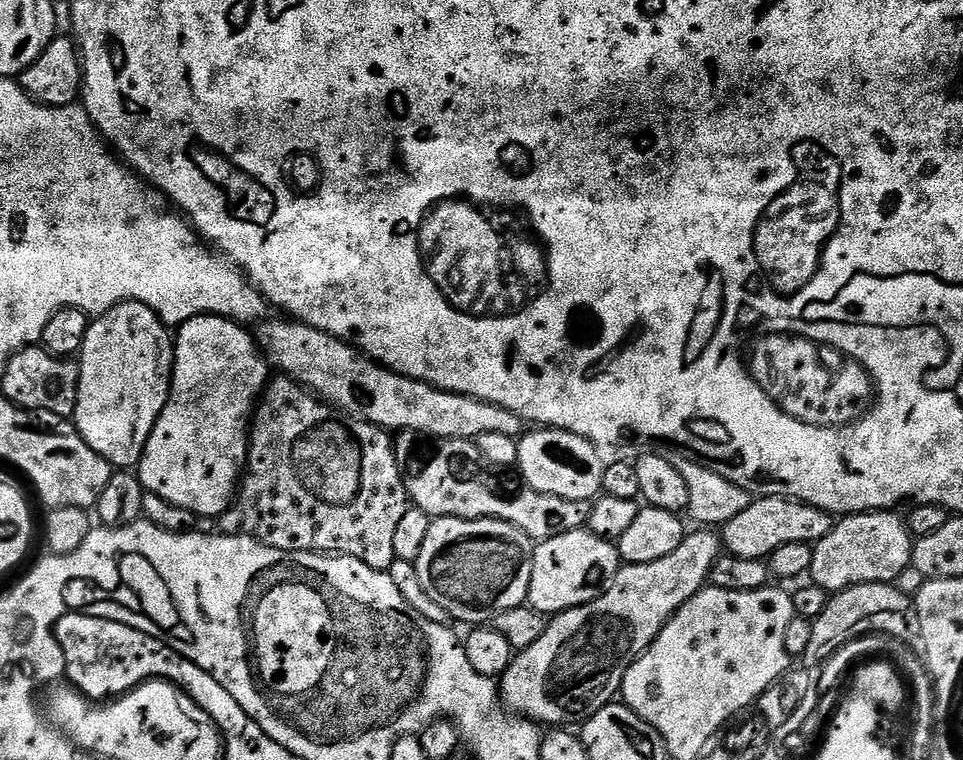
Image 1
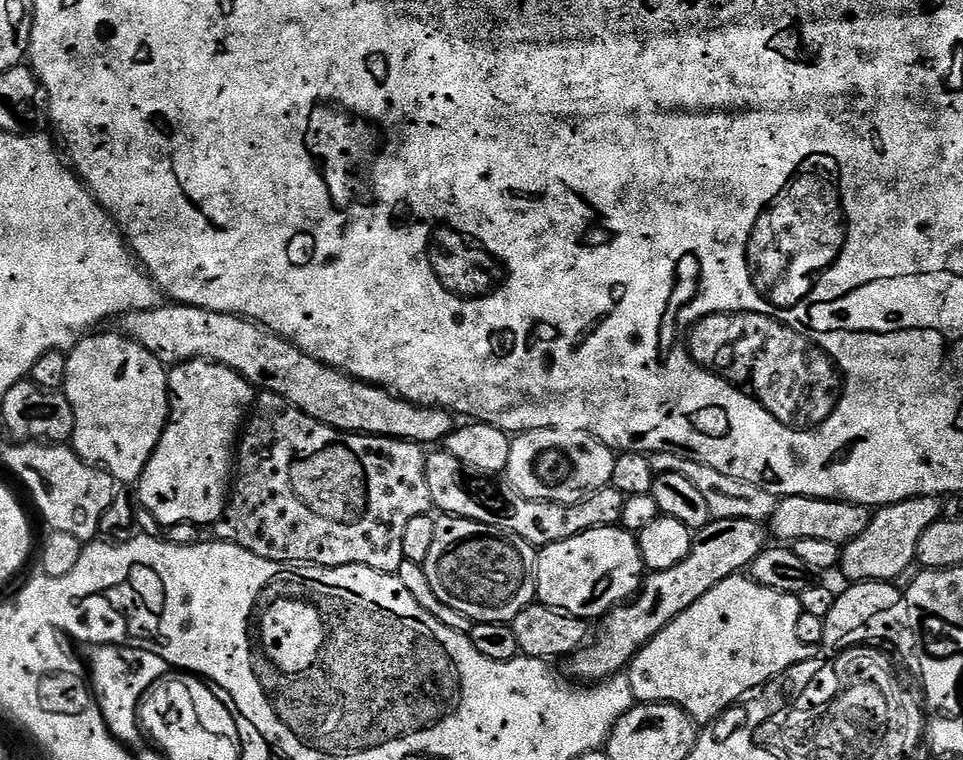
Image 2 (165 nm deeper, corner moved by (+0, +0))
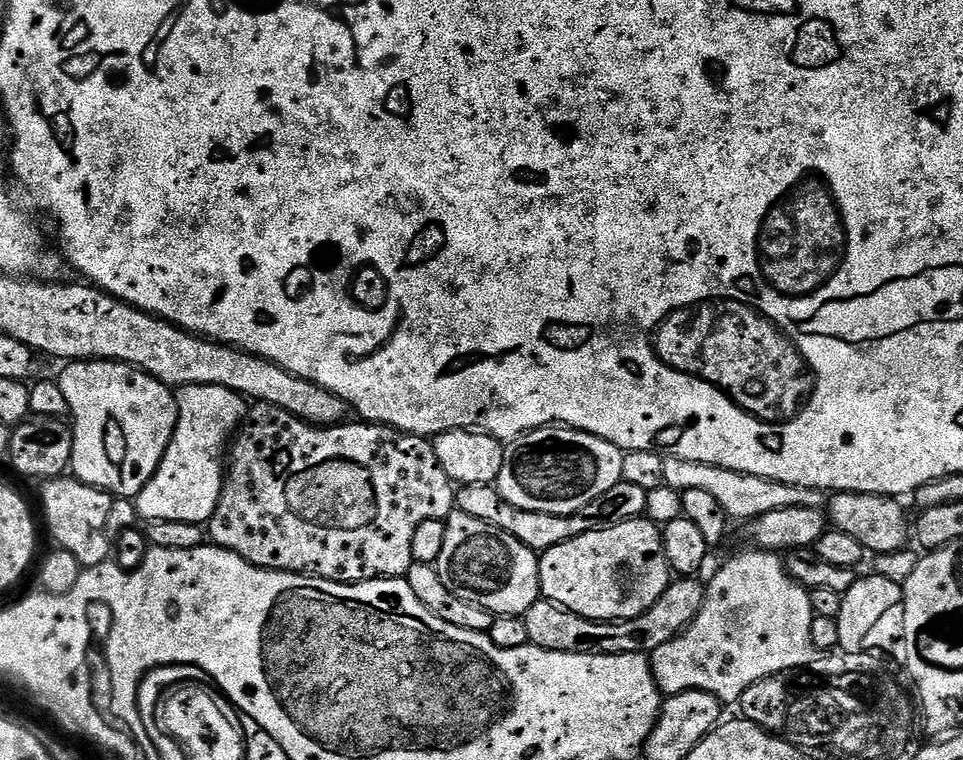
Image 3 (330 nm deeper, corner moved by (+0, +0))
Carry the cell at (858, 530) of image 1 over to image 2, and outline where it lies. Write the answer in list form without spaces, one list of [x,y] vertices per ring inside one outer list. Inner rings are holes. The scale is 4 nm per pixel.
[[[915,496],[901,504],[889,504],[869,519],[866,530],[858,534],[849,544],[843,545],[840,553],[839,571],[844,571],[848,582],[855,581],[899,581],[899,576],[916,564],[918,541],[930,530],[936,520],[941,519],[942,504],[934,496]]]

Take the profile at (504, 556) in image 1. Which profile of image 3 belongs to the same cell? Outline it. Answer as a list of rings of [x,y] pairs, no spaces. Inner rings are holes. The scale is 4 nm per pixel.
[[[459,510],[453,511],[444,521],[444,529],[446,538],[442,538],[442,554],[438,554],[434,567],[442,578],[442,586],[446,586],[450,594],[462,598],[462,602],[470,602],[474,606],[485,608],[493,617],[523,617],[524,613],[530,610],[530,606],[534,606],[534,602],[541,599],[540,561],[537,553],[518,542],[518,538],[506,534],[487,520],[479,520]]]

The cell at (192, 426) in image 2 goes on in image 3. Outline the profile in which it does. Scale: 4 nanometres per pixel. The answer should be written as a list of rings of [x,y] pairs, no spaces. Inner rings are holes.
[[[186,386],[176,392],[176,405],[178,406],[178,422],[174,434],[170,438],[170,442],[164,451],[162,462],[158,466],[156,473],[150,478],[150,482],[146,482],[146,486],[134,497],[137,517],[141,521],[151,522],[153,520],[161,520],[162,522],[186,522],[187,524],[207,525],[208,520],[214,514],[214,510],[218,506],[218,498],[220,491],[224,485],[224,474],[226,471],[226,449],[229,447],[230,441],[233,439],[234,433],[243,425],[246,415],[245,397],[238,395],[234,390],[226,390],[226,386]]]

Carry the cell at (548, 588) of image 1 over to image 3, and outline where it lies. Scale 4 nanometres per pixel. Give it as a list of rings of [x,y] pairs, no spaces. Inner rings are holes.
[[[647,518],[622,522],[622,526],[610,526],[610,530],[587,532],[570,542],[562,542],[558,546],[546,550],[539,557],[539,561],[540,590],[543,599],[551,600],[553,604],[559,604],[561,608],[569,608],[574,614],[585,616],[591,620],[633,620],[634,618],[638,618],[642,614],[646,614],[646,610],[650,610],[654,606],[654,602],[658,602],[658,598],[662,598],[662,594],[668,589],[669,584],[674,579],[673,570],[668,564],[668,559],[664,553],[664,538],[661,529]]]

